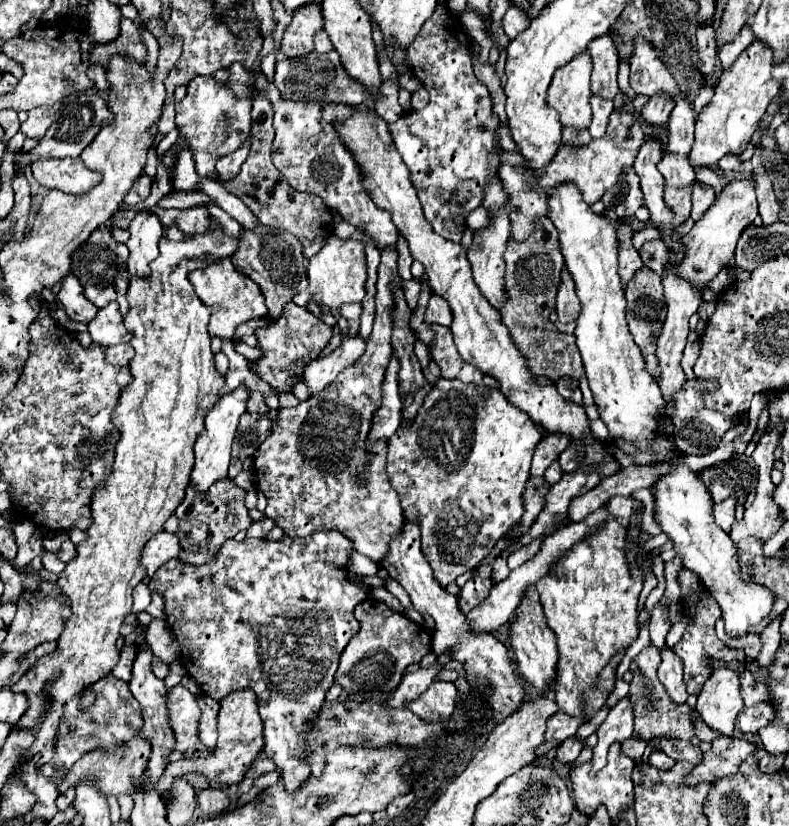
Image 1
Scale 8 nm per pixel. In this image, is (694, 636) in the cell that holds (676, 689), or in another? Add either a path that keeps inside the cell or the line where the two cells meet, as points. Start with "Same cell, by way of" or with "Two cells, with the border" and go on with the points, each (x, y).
Two cells, with the border (673, 648), (673, 651), (679, 657), (681, 657), (682, 664), (684, 665), (684, 680), (686, 683), (688, 694)

